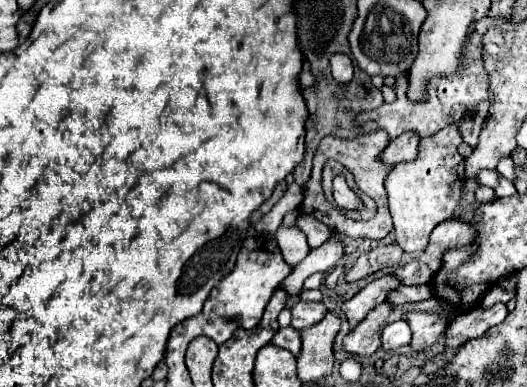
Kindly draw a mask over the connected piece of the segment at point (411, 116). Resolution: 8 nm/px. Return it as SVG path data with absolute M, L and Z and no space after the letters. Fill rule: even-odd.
M480 19L476 21L474 25L474 31L470 35L470 39L466 39L466 47L462 49L464 51L464 59L460 59L460 69L450 75L450 77L432 77L428 81L428 87L426 87L426 99L424 101L418 101L418 103L412 103L406 95L408 91L408 73L400 73L396 75L396 101L390 103L390 105L382 105L380 109L376 109L372 115L372 121L384 129L390 139L398 137L400 133L404 131L416 131L418 137L430 137L434 133L438 133L440 129L444 129L446 125L450 123L456 123L460 125L462 119L470 119L470 137L472 137L472 149L476 149L478 145L478 135L480 135L480 129L484 127L484 121L488 117L488 107L490 107L490 99L488 99L488 75L484 73L484 63L480 61L480 41L486 33L488 27L492 25L500 25L500 21L496 19Z

